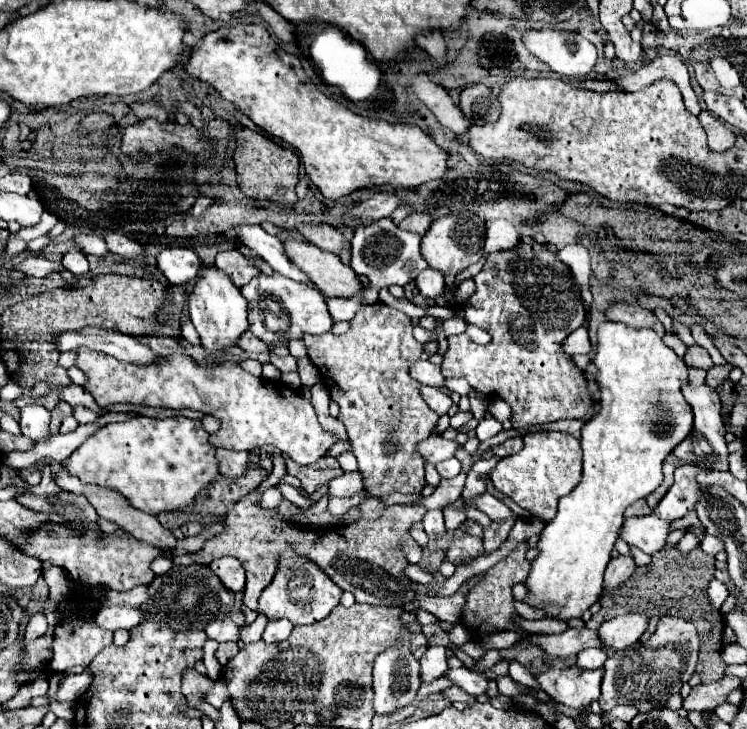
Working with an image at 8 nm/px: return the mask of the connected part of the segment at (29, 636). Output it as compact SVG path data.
M36 613L34 617L30 617L28 625L26 625L26 633L24 633L24 643L30 643L38 637L42 637L48 629L48 623L46 623L46 617L44 613Z

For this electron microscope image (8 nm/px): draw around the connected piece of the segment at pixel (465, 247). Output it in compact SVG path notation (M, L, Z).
M446 215L432 221L430 229L422 237L420 253L426 259L428 267L444 275L458 275L460 271L474 265L482 257L484 239L486 239L486 225L476 215Z

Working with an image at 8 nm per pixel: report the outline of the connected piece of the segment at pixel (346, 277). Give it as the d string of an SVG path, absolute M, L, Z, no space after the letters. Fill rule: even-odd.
M284 241L290 261L294 261L316 287L330 297L356 297L364 291L358 275L344 265L338 255L326 253L312 243Z

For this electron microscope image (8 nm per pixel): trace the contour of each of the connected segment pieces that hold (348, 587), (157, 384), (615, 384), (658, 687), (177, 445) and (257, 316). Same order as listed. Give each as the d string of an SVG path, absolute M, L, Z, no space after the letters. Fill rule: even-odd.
M262 491L258 495L246 495L240 505L236 505L226 517L226 529L206 541L202 549L174 557L174 565L210 565L214 559L232 555L236 557L246 571L246 589L244 605L256 611L260 593L272 583L280 553L292 549L296 555L306 557L316 563L342 591L350 591L356 597L356 603L386 605L386 607L404 607L412 597L412 581L402 573L408 567L406 555L402 551L402 539L410 535L410 527L420 523L426 507L420 503L414 505L382 505L376 497L366 497L360 503L360 521L350 525L330 525L328 529L304 529L292 523L282 523L280 515L274 509L262 509L260 505Z
M80 349L76 361L78 361L76 367L80 367L88 375L88 383L84 387L94 395L96 403L102 407L108 407L114 403L140 405L140 407L166 407L166 409L188 407L188 409L198 409L198 411L218 417L222 421L222 425L210 439L210 443L214 447L222 447L222 449L230 449L230 451L252 451L262 445L272 445L272 447L280 449L282 453L290 455L296 463L310 465L310 463L316 463L336 443L334 437L330 437L330 433L324 433L322 425L318 425L318 419L316 419L316 413L314 413L310 401L306 401L302 395L298 395L298 391L284 387L280 381L272 381L268 387L260 377L246 373L238 363L232 363L232 361L224 361L218 365L216 363L200 365L194 359L188 359L188 357L176 353L176 355L162 357L162 361L158 365L138 367L138 365L122 363L122 361L118 361L110 355L98 353L98 351L88 351L88 349Z
M606 321L598 329L598 351L592 361L598 369L594 375L600 385L598 413L582 427L584 471L578 487L558 501L558 513L538 539L538 555L532 561L526 579L528 595L524 603L544 611L558 621L580 619L602 595L602 577L610 561L610 553L618 539L624 521L624 509L634 501L648 497L662 483L662 463L666 455L688 437L694 425L692 407L682 395L682 385L688 383L688 367L652 329L630 329L622 323Z
M662 617L648 641L638 641L632 647L620 649L604 663L602 695L598 699L602 711L616 705L634 705L638 711L650 711L666 705L666 701L682 689L692 677L698 661L700 637L690 621L678 617Z
M140 415L100 427L64 461L64 467L82 483L118 491L138 511L150 515L180 511L192 505L196 495L220 473L216 449L208 443L208 437L202 423L194 419L178 415L152 421L152 417Z
M260 273L248 285L242 287L242 295L248 301L250 331L254 333L254 337L270 345L286 345L292 339L302 339L306 333L322 335L328 333L332 327L322 293L306 285L298 285L296 281L290 281L280 273L272 273L270 277Z

